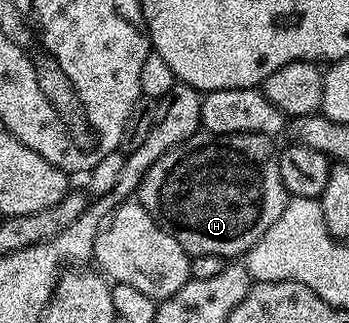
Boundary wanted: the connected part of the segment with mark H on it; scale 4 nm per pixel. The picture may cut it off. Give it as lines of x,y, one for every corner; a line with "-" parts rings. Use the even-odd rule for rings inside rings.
201,132
178,144
158,164
146,172
138,191
138,201
142,208
160,227
192,258
198,256
218,256
225,260
236,260
247,254
262,232
282,216
284,206
289,202
288,189
282,184
280,160
277,147
272,147
273,139
265,134
209,134

